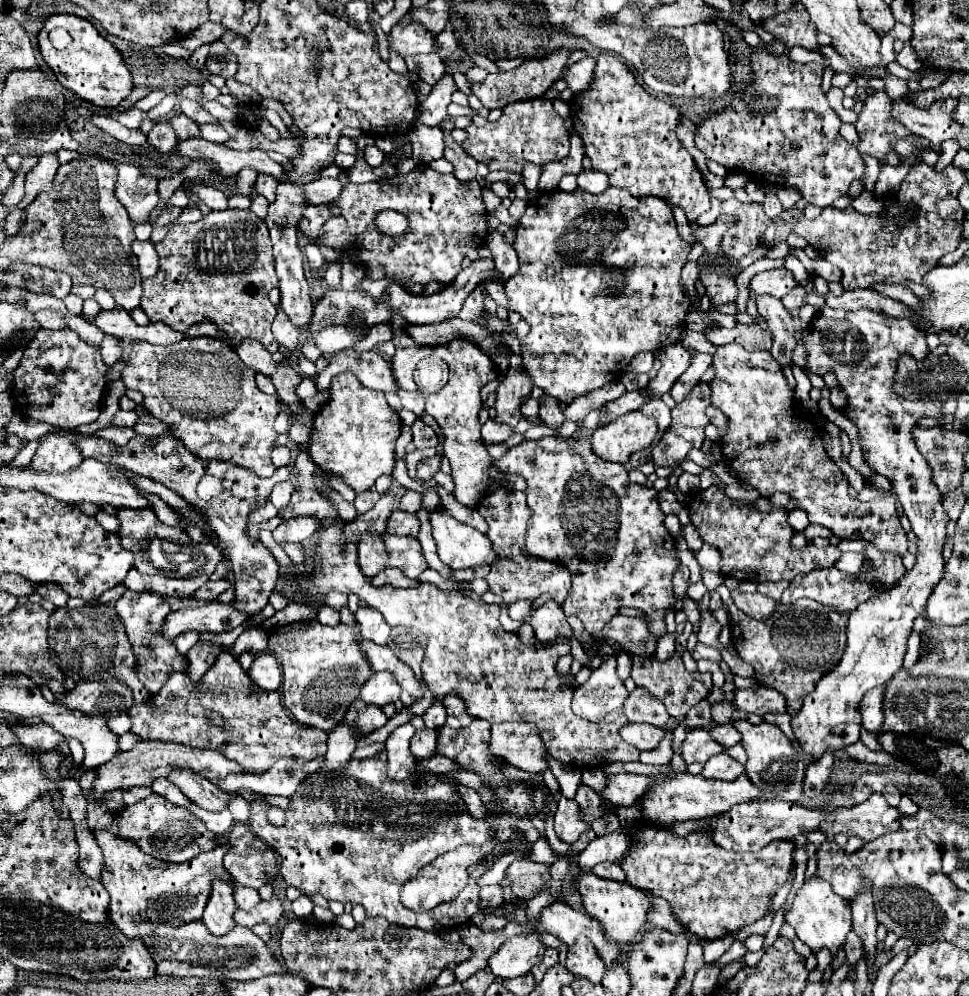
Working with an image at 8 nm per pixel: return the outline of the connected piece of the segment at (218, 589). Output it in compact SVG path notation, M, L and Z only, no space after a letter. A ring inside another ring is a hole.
M207 581L203 587L199 587L199 589L195 591L193 597L195 597L199 603L217 601L219 595L221 595L225 589L229 589L229 583L227 583L227 581Z

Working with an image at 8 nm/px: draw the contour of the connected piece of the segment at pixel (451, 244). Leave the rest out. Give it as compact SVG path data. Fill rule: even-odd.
M419 165L415 171L407 175L395 175L391 179L383 179L377 183L363 183L363 185L349 183L343 187L339 199L335 201L335 207L339 207L339 215L331 213L329 205L309 205L299 221L299 231L303 233L303 237L307 237L311 245L325 245L337 251L341 251L341 247L345 245L355 245L361 255L385 255L385 277L397 279L397 283L405 291L409 291L409 295L421 295L427 289L427 285L433 281L441 285L451 283L455 275L461 271L461 261L465 259L467 251L471 247L473 249L481 247L489 233L487 211L481 197L481 185L475 179L459 181L455 175L441 175L427 165ZM377 207L391 207L401 211L409 219L409 231L403 237L391 237L391 239L381 235L373 223L377 215Z

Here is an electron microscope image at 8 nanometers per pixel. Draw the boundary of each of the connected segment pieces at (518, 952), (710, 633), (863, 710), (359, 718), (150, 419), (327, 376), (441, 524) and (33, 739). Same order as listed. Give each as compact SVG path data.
M521 935L509 937L503 947L489 957L489 969L495 977L501 979L513 979L513 977L523 977L535 967L537 963L543 961L543 951L545 945L541 943L541 937L535 935Z
M701 611L703 615L703 621L701 621L701 629L697 633L699 641L709 645L709 647L715 647L715 649L727 649L721 641L719 641L719 631L721 631L721 625L713 619L713 615L709 611Z
M885 687L869 691L859 705L859 713L861 713L861 719L863 719L863 729L873 731L873 733L879 731L881 719L883 719L883 715L881 715L881 695L883 695L883 691L885 691Z
M357 699L355 703L349 705L349 709L345 711L345 719L341 723L353 727L353 731L357 735L367 735L367 733L383 727L387 723L387 715L383 713L381 707L367 705Z
M147 415L147 417L139 417L137 425L133 427L135 433L139 435L145 435L145 437L157 437L157 435L169 435L169 425L163 423L163 421L157 421L153 415Z
M343 349L335 353L325 371L313 379L317 393L325 393L329 389L329 381L339 373L353 373L359 379L359 383L363 383L369 389L377 389L383 393L399 391L391 375L389 363L377 351L355 353L351 349Z
M441 507L431 509L429 523L433 527L439 557L451 569L465 569L495 559L491 543L483 533L459 523Z
M15 723L9 729L15 733L15 737L19 739L21 745L43 749L43 751L57 750L59 741L63 739L63 735L57 735L57 731L53 731L53 727L49 727L45 723L39 723L39 725Z

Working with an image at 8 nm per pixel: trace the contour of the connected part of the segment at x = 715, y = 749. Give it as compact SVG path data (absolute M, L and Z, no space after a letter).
M705 727L691 729L687 739L681 743L681 757L685 763L707 763L709 757L725 751L719 743L715 743Z

